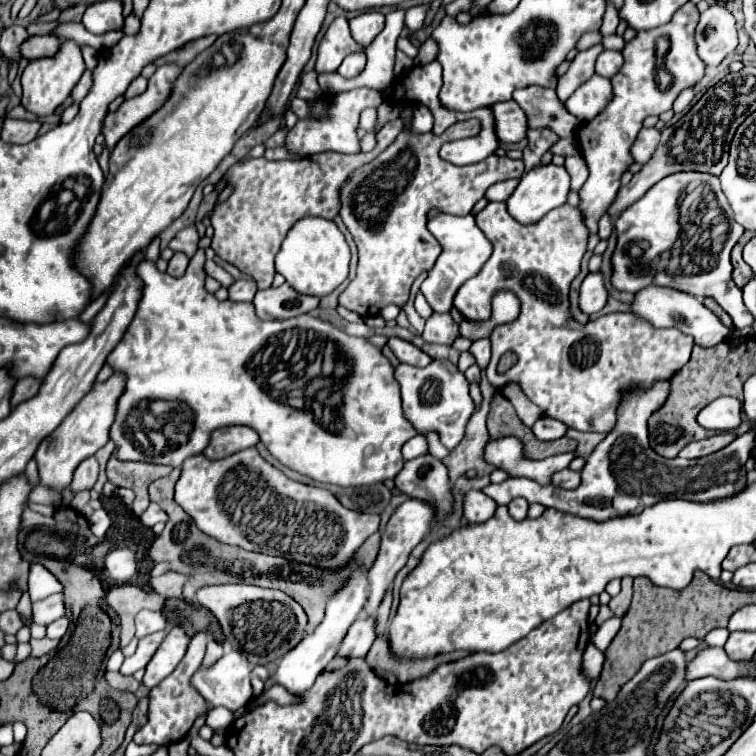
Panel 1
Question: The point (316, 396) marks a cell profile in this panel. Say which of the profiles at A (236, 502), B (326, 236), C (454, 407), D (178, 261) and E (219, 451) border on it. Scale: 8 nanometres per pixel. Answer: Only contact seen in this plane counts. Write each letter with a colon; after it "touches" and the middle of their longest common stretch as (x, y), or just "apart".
A: touches (188, 457)
B: apart
C: touches (401, 403)
D: touches (181, 274)
E: touches (229, 426)

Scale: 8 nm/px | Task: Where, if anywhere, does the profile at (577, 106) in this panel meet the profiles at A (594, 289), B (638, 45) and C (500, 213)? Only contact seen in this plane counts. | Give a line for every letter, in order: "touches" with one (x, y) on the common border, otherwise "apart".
A: apart
B: touches (604, 107)
C: apart

